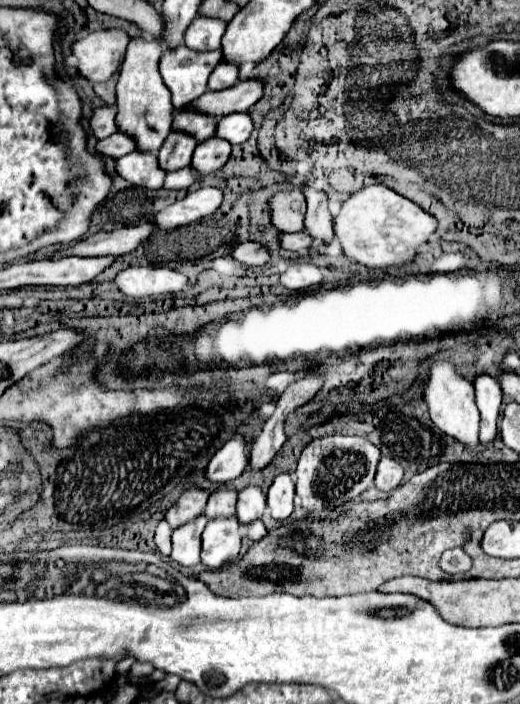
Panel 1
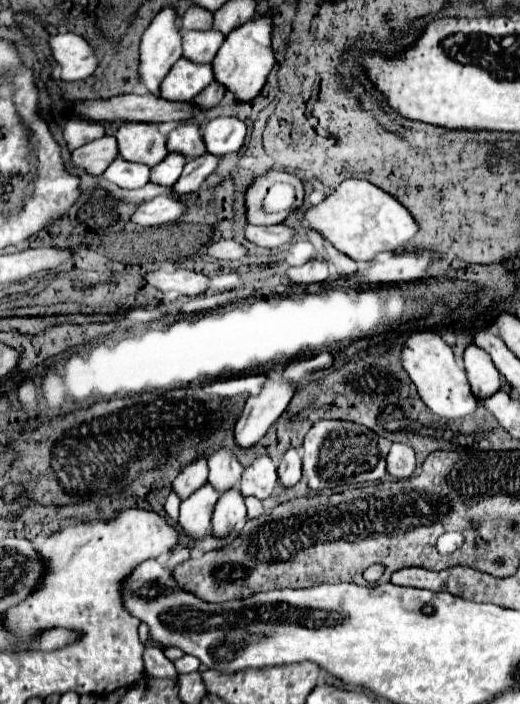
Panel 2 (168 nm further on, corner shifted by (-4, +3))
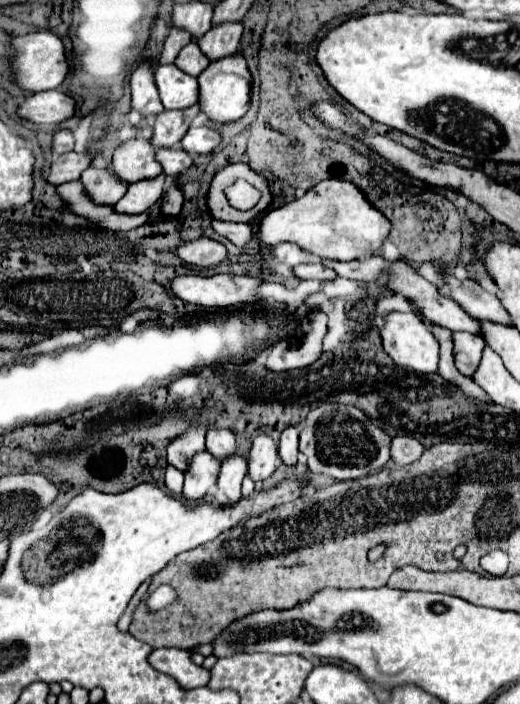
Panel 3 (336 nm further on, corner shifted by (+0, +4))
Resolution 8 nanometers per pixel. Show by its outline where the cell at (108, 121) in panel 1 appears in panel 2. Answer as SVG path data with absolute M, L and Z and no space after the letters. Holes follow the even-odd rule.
M69 120L65 124L65 140L69 150L75 150L91 140L105 136L105 128L101 122L87 122L87 120Z

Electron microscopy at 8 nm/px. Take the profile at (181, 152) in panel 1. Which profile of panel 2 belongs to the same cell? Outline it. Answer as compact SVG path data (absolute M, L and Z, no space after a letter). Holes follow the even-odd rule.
M167 154L167 158L163 162L159 162L159 166L151 168L151 182L155 184L163 184L163 186L173 186L177 182L177 178L183 172L187 158L183 158L183 154Z

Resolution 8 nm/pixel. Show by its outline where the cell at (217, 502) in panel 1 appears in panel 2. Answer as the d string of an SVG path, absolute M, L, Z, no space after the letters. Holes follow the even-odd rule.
M219 450L209 458L209 482L219 494L237 488L243 466L229 454L229 450Z

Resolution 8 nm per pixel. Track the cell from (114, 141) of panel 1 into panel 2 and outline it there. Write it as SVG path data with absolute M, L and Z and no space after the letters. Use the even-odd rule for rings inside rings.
M103 136L99 140L93 140L79 150L73 152L73 162L77 166L83 166L89 174L103 174L107 166L119 156L117 140L113 136Z

